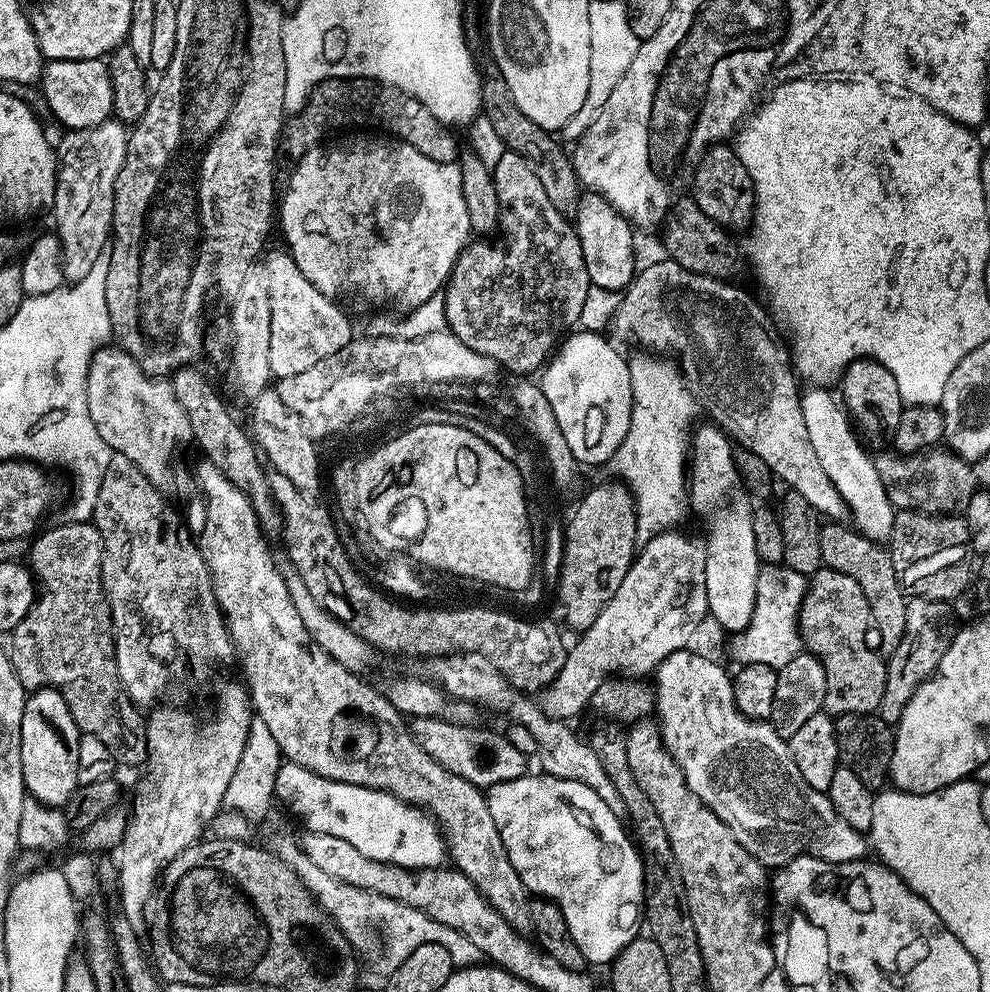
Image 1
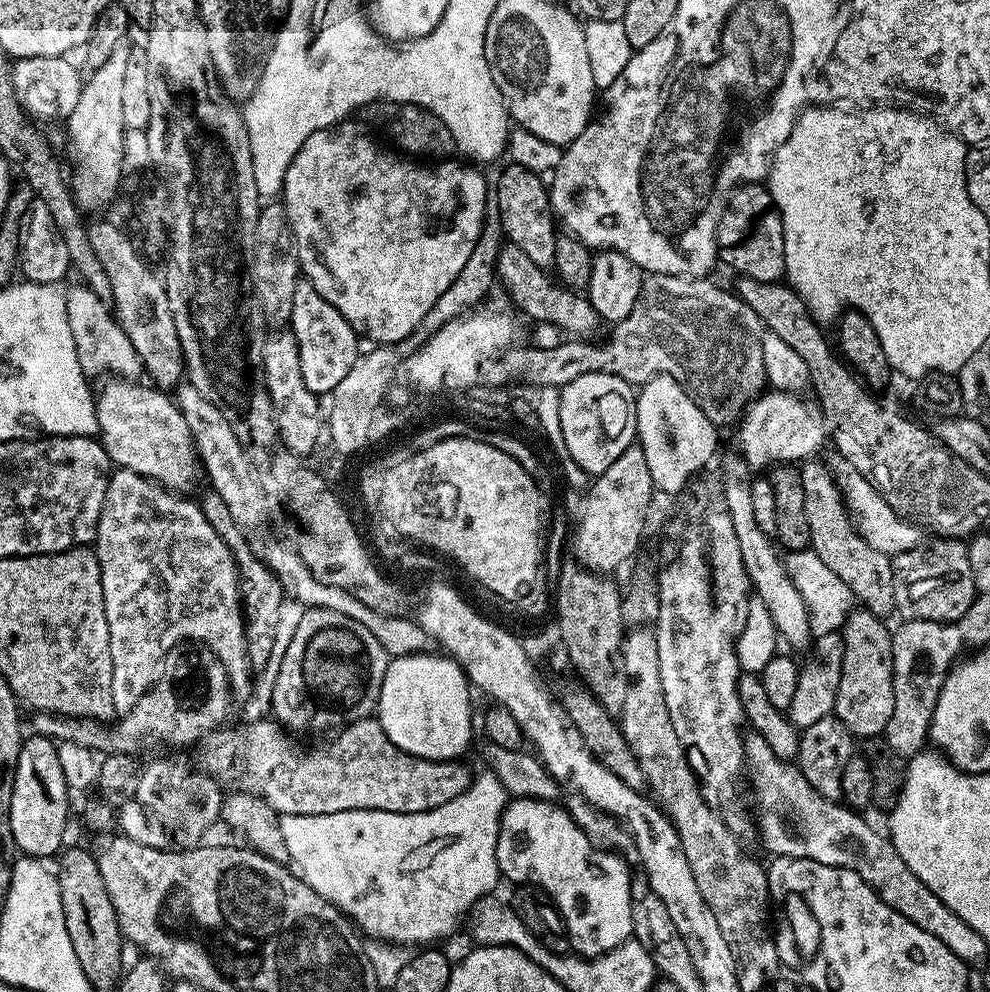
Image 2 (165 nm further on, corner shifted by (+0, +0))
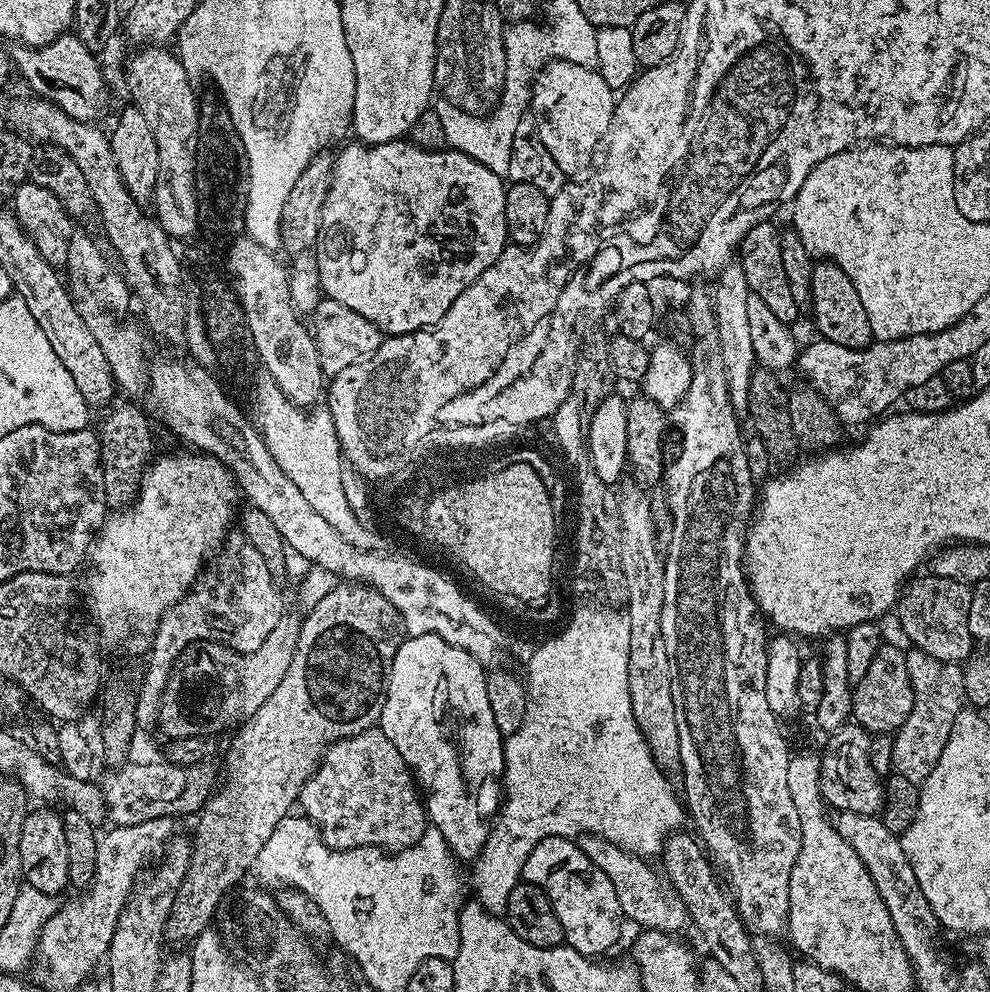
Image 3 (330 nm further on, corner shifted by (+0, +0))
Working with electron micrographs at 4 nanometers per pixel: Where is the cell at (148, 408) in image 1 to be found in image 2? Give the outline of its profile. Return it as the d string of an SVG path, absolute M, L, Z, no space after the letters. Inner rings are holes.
M84 284L77 285L72 289L69 287L65 296L67 320L74 337L75 354L78 355L79 366L82 367L84 375L92 378L97 370L112 370L114 372L111 373L123 379L137 379L137 375L143 373L143 364L111 307Z

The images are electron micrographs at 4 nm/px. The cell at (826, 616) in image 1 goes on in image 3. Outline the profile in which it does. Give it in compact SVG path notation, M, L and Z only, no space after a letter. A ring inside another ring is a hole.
M881 647L870 662L866 674L859 677L860 684L851 689L852 715L870 734L892 734L910 718L914 706L914 690L910 686L910 674L906 674L906 654L892 647Z

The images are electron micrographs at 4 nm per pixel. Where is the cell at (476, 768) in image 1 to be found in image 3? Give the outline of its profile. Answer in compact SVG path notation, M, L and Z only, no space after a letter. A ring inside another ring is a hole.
M379 726L362 730L362 734L354 734L328 747L316 772L304 784L298 804L304 807L301 808L303 815L315 824L328 848L343 850L375 846L394 853L404 848L413 848L424 837L426 808L417 781L408 764Z

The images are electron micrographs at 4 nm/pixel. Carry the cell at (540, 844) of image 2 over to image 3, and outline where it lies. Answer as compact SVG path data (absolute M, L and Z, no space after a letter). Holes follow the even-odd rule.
M548 836L534 850L530 850L530 858L524 863L523 879L527 883L538 886L550 898L554 906L554 914L558 914L558 922L562 922L564 944L583 956L600 958L620 940L620 920L625 919L624 911L618 906L618 894L614 894L614 886L590 858L580 849L579 843L567 836Z

